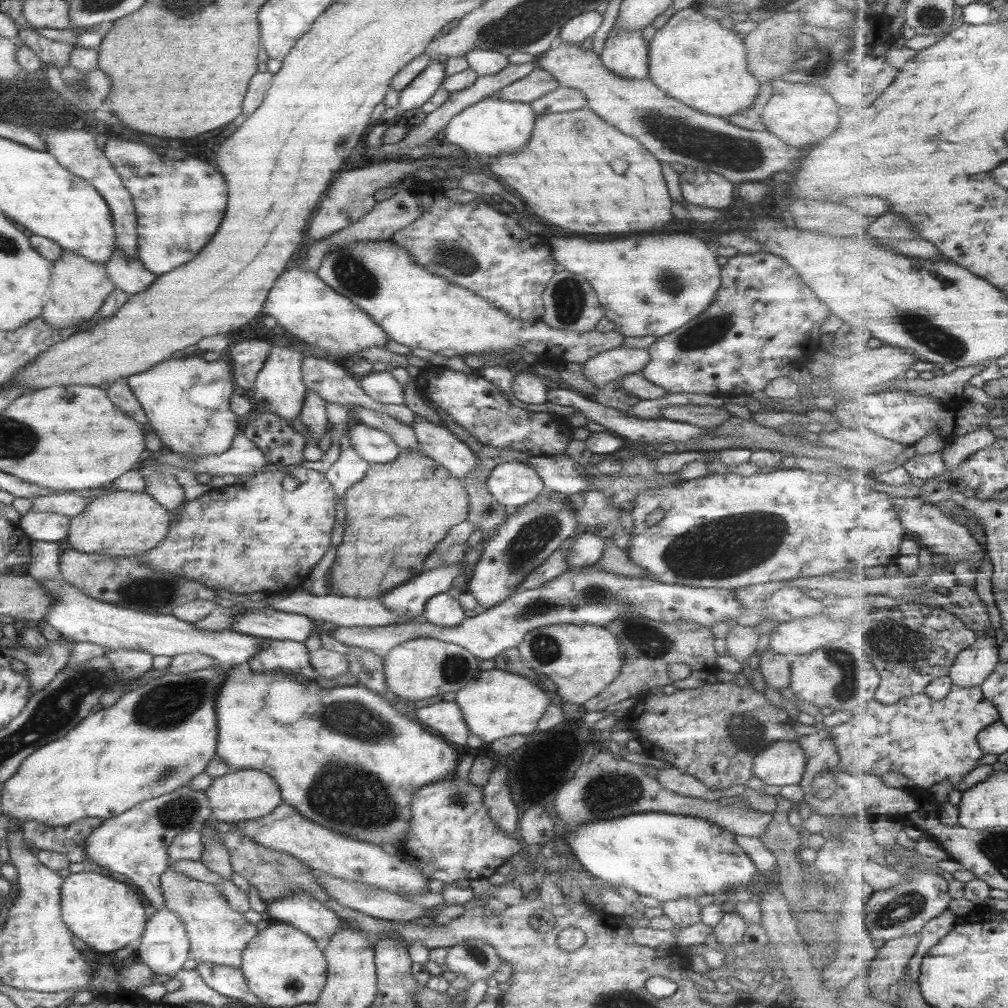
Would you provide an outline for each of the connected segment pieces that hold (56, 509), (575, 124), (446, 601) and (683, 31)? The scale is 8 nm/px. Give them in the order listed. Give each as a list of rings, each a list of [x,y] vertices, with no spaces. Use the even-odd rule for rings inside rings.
[[[71,492],[36,497],[31,502],[31,512],[59,514],[68,520],[81,514],[87,506],[87,502],[81,498],[82,496],[71,494]]]
[[[584,107],[565,113],[537,114],[526,145],[513,154],[487,159],[485,167],[501,184],[507,184],[505,192],[509,192],[509,188],[517,190],[519,198],[533,210],[533,214],[549,224],[575,234],[635,234],[659,230],[672,220],[671,198],[667,196],[659,163],[634,138],[621,134]],[[613,158],[625,162],[621,174],[609,168]]]
[[[440,593],[427,600],[422,615],[427,623],[449,628],[459,624],[465,618],[463,611],[455,598]]]
[[[694,6],[677,9],[668,22],[655,32],[647,49],[648,79],[670,98],[701,114],[725,119],[749,109],[757,97],[760,82],[748,71],[743,38],[731,30],[721,28],[715,18],[707,19]]]

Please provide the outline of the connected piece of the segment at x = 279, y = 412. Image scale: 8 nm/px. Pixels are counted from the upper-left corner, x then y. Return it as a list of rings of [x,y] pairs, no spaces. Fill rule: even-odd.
[[[271,346],[267,358],[261,365],[254,383],[250,388],[253,410],[257,413],[274,414],[281,420],[297,418],[303,404],[306,388],[300,379],[300,366],[303,356],[286,347]]]

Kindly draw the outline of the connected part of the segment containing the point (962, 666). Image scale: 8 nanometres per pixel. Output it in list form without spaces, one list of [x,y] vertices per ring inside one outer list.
[[[985,632],[975,644],[961,652],[949,675],[954,686],[981,686],[1000,663],[1000,649],[997,649],[994,633]]]

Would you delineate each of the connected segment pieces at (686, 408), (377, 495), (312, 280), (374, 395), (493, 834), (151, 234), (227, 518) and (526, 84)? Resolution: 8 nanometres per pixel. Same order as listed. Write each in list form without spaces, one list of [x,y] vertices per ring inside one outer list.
[[[667,405],[661,408],[659,418],[692,424],[699,428],[715,428],[730,417],[723,407],[710,405]]]
[[[399,450],[397,458],[387,464],[371,464],[359,482],[351,485],[342,496],[345,507],[345,529],[335,551],[327,583],[333,595],[353,598],[380,596],[390,588],[405,584],[419,574],[423,557],[453,526],[466,521],[468,499],[462,481],[451,477],[433,460],[419,452]]]
[[[297,262],[291,263],[288,269],[275,279],[262,304],[261,314],[262,318],[271,316],[277,324],[277,330],[289,332],[295,339],[317,348],[320,352],[325,352],[330,359],[339,358],[339,356],[347,357],[348,354],[356,354],[368,348],[384,348],[388,340],[383,329],[374,323],[366,312],[357,308],[348,298],[331,290],[329,286],[321,282],[320,278],[317,278],[314,272],[307,272]]]
[[[393,371],[371,372],[359,381],[363,392],[375,402],[398,405],[404,401],[404,386]]]
[[[455,772],[416,790],[409,803],[411,818],[404,844],[397,853],[399,858],[420,870],[429,880],[441,880],[447,885],[453,884],[459,878],[480,881],[491,876],[499,866],[507,862],[510,856],[519,852],[522,843],[516,835],[503,834],[491,822],[487,809],[482,803],[480,790],[481,788],[472,785],[469,781],[457,777]]]
[[[107,140],[102,151],[130,194],[136,220],[136,258],[144,269],[160,276],[194,258],[223,218],[226,184],[221,174],[201,160],[167,160],[135,142]]]
[[[301,466],[293,468],[289,472],[291,477],[299,481],[299,484],[293,490],[284,490],[281,488],[282,478],[285,473],[280,471],[271,471],[257,473],[245,478],[245,482],[235,485],[225,485],[224,487],[211,488],[201,496],[197,496],[194,500],[187,500],[177,508],[177,514],[171,516],[169,528],[161,542],[157,546],[146,550],[139,556],[140,561],[146,564],[151,571],[155,573],[167,573],[175,575],[175,577],[183,577],[191,581],[197,581],[201,585],[210,588],[211,590],[223,590],[223,592],[230,592],[231,594],[251,594],[252,592],[262,592],[266,595],[277,593],[292,592],[295,588],[300,587],[309,575],[309,572],[317,564],[317,561],[325,554],[325,551],[330,547],[329,536],[331,534],[331,526],[333,526],[334,519],[334,492],[332,486],[323,478],[323,474],[318,471],[306,470]]]
[[[533,69],[523,78],[508,84],[502,89],[492,92],[489,97],[495,97],[501,101],[521,102],[529,105],[533,100],[547,94],[558,85],[558,82],[541,69]]]

